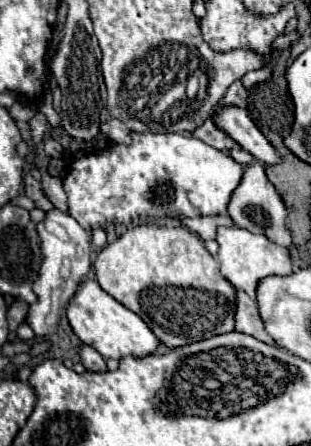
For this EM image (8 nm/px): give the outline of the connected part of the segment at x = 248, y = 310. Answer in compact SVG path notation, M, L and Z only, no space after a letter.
M243 290L237 292L237 314L235 314L235 330L249 334L265 344L277 346L275 340L265 332L265 326L261 322L259 310L257 310L257 302L251 300Z

